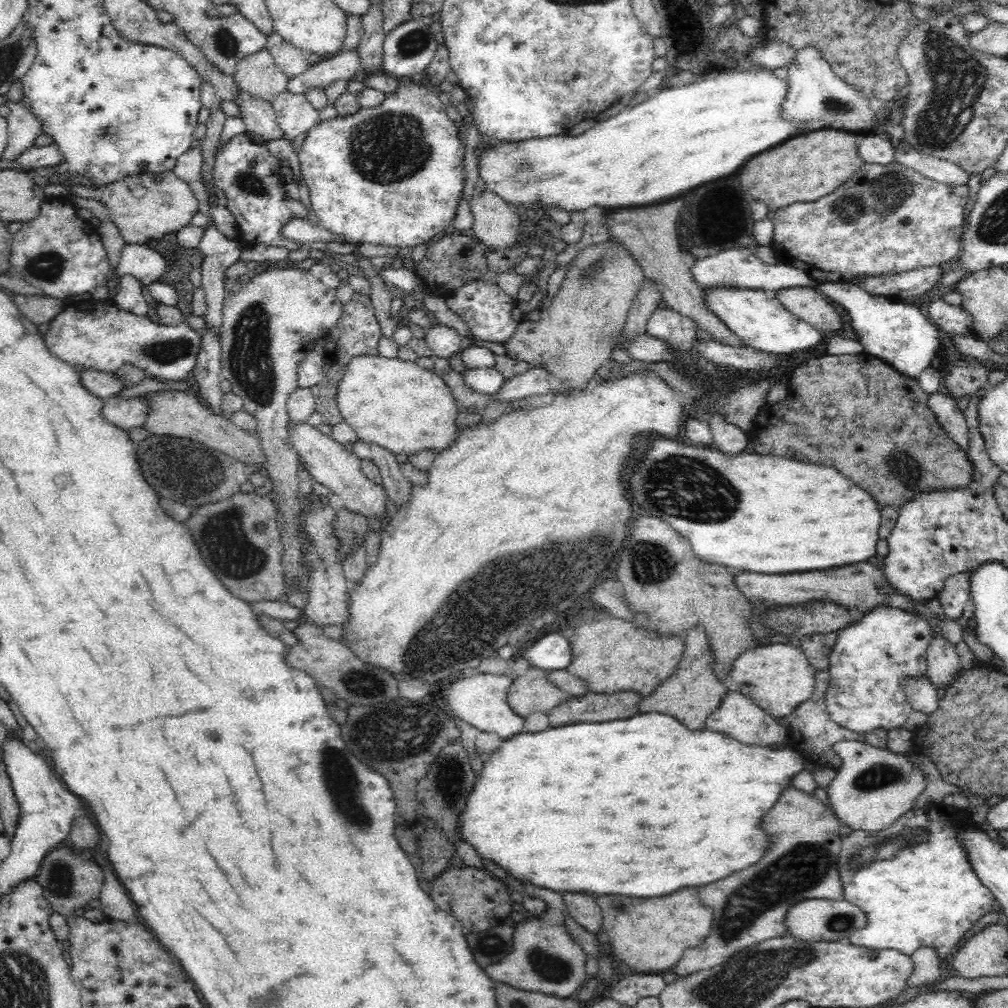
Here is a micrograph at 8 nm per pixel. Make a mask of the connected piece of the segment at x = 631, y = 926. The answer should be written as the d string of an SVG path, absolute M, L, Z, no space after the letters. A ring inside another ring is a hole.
M676 890L676 894L660 898L600 896L597 903L603 914L603 930L610 938L610 955L620 958L621 962L638 973L660 974L672 968L686 948L704 942L712 926L712 910L702 906L698 898L694 902L690 890ZM686 898L690 898L690 902L686 902ZM644 918L648 918L648 922L644 922ZM642 924L646 928L642 928Z

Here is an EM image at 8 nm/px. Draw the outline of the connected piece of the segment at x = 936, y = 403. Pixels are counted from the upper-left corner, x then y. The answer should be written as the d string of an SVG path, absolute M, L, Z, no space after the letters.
M929 396L927 406L939 419L940 426L947 435L959 446L959 449L968 455L969 430L965 423L965 415L959 413L952 398L943 396Z

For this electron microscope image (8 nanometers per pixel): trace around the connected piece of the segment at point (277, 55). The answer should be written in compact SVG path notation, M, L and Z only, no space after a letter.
M274 32L272 36L268 36L266 47L270 49L270 53L272 53L278 69L288 79L300 76L310 69L311 64L308 62L309 53L286 42L278 32Z

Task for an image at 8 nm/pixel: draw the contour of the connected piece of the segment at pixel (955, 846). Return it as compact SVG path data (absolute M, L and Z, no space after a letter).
M937 804L922 808L922 810L914 810L914 812L910 810L907 813L902 814L902 816L900 816L900 818L898 818L898 820L896 820L890 828L886 828L886 830L881 830L880 832L873 832L872 835L868 835L868 832L864 832L864 830L855 831L856 834L854 834L854 836L862 838L862 840L865 841L865 843L862 842L863 845L868 845L868 840L870 840L870 843L873 842L874 844L876 840L886 840L886 838L891 838L914 827L922 827L929 830L930 838L928 838L926 842L922 842L922 844L918 844L917 846L902 849L893 859L870 861L869 850L864 850L864 848L855 850L855 852L848 857L848 837L841 840L842 852L840 851L838 855L837 869L839 870L840 882L842 882L843 885L843 899L846 902L852 903L852 906L857 906L860 910L862 910L865 914L865 918L867 919L866 924L862 928L859 928L857 931L852 931L847 936L847 942L853 944L854 946L866 947L872 950L894 950L907 957L911 957L912 954L914 954L916 950L920 950L922 946L927 946L928 948L934 950L936 956L942 962L946 962L948 958L952 958L952 956L963 946L965 940L968 940L964 939L966 932L970 932L970 930L972 930L972 928L980 922L980 918L982 918L982 916L986 916L986 914L992 911L993 904L996 902L991 891L979 881L978 875L976 875L974 869L972 869L971 863L968 861L968 851L964 849L963 842L961 842L961 836L959 836L958 830L962 830L962 826L964 826L964 824L968 824L968 821L966 821L967 817L969 817L969 815L964 810L944 804Z

